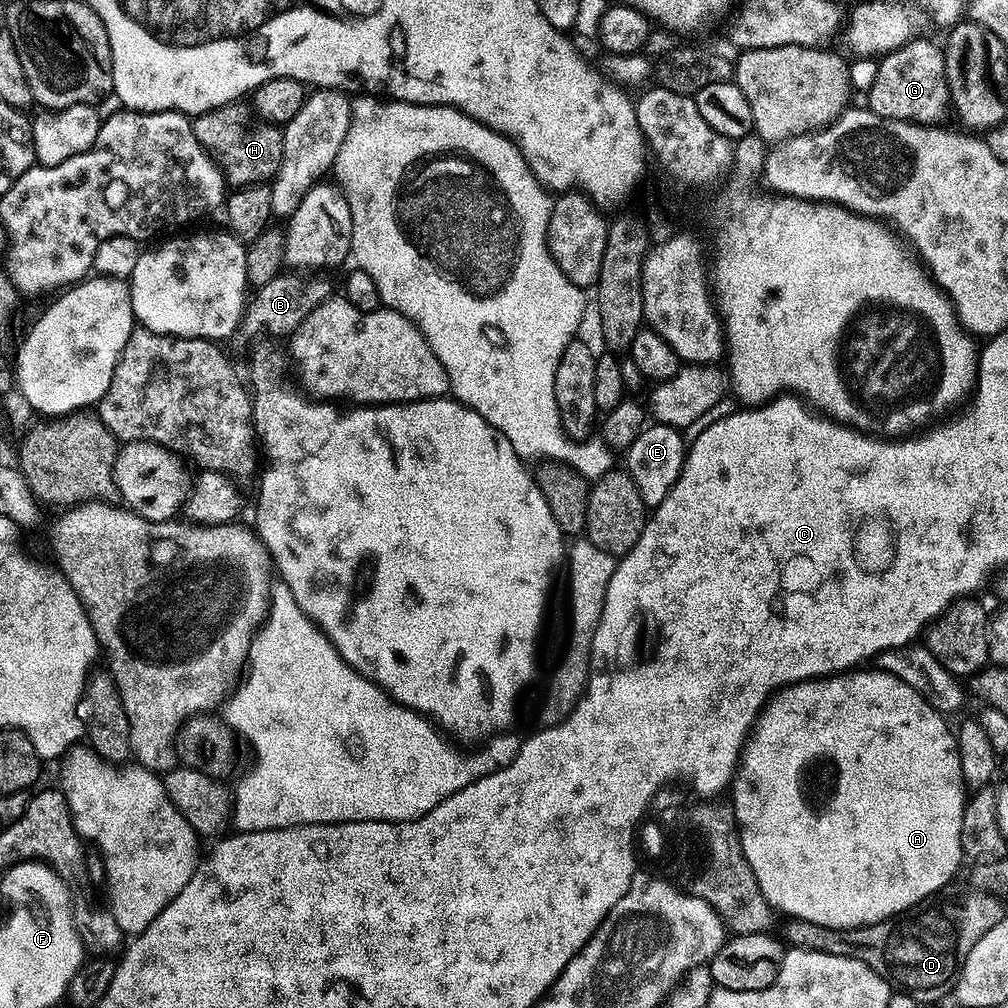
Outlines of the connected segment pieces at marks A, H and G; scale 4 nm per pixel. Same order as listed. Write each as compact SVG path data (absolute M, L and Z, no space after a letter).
M876 666L869 667L867 670L841 672L838 676L830 676L823 680L801 681L800 684L791 685L783 692L777 693L765 705L759 720L756 722L755 728L752 729L750 739L744 747L742 765L738 770L738 777L733 781L730 790L730 793L732 792L730 807L738 825L740 845L746 854L746 862L750 862L750 870L754 870L754 878L758 878L758 886L762 890L762 894L770 901L777 913L783 914L785 912L786 917L793 920L814 922L818 926L826 926L827 928L861 928L867 924L877 924L883 920L899 917L901 914L915 909L917 906L923 904L925 900L937 895L941 890L947 889L951 885L948 883L953 883L956 880L956 871L965 859L960 835L962 834L962 816L966 803L966 785L964 783L964 775L962 774L960 751L956 745L956 732L953 729L948 729L948 724L944 720L947 719L938 710L934 710L934 706L930 706L930 702L925 696L918 694L918 690L914 690L914 686L902 682L902 678L894 678L894 674L881 672L879 667Z
M248 102L223 104L191 117L194 136L220 165L221 172L233 189L271 181L282 166L283 131L272 121L263 120L251 103L244 103Z
M917 38L908 44L902 45L888 53L879 61L876 68L876 77L868 88L868 111L878 114L882 118L894 118L895 120L911 120L914 124L926 124L936 126L941 123L944 115L949 115L950 101L948 99L948 83L944 74L944 49L939 43L932 40Z

